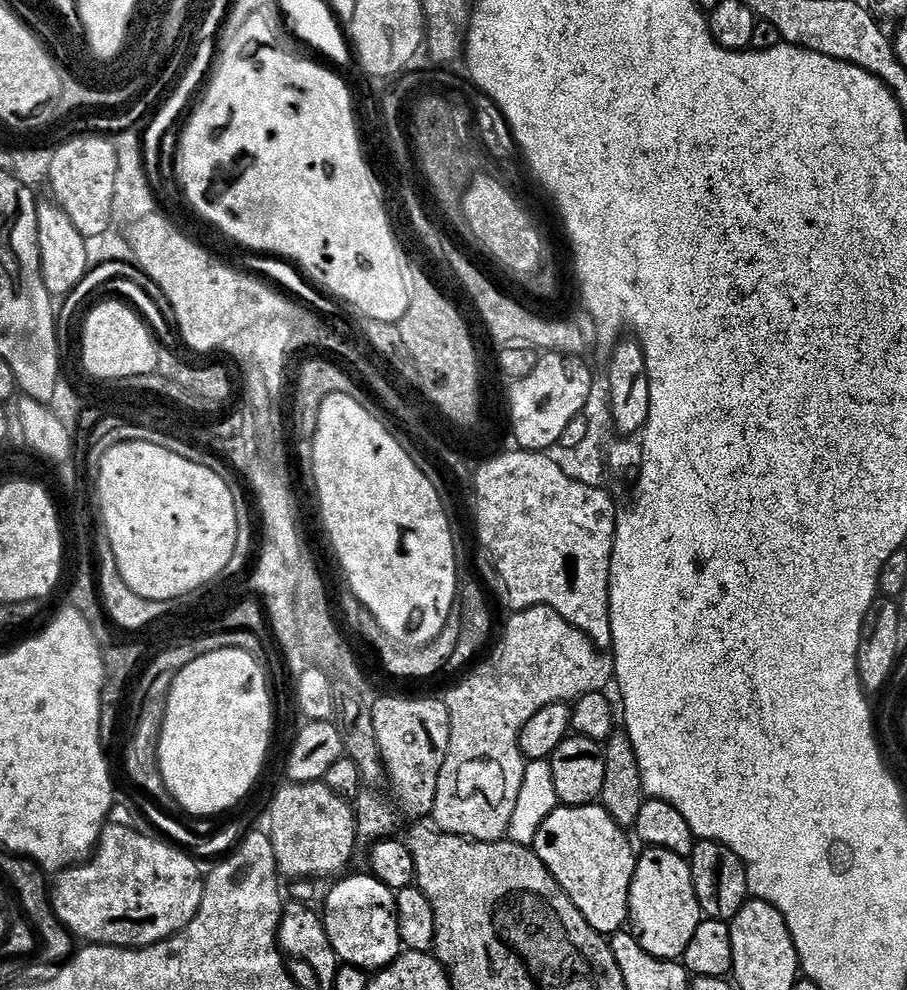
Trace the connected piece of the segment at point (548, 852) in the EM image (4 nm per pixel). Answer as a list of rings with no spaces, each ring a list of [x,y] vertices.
[[[596,802],[558,806],[550,814],[550,818],[542,822],[536,835],[534,851],[538,858],[542,858],[546,870],[550,870],[558,886],[566,890],[566,894],[574,902],[574,906],[578,906],[582,918],[586,918],[588,925],[605,938],[621,931],[629,923],[630,886],[634,878],[638,852],[637,849],[632,849],[633,841],[630,836],[628,841],[628,836],[629,833]]]

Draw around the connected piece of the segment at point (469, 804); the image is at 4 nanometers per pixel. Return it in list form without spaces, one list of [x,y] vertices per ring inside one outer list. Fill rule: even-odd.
[[[534,606],[511,614],[496,653],[477,672],[469,671],[469,676],[443,697],[450,714],[450,750],[442,774],[438,774],[438,794],[434,798],[430,820],[439,831],[449,832],[451,836],[467,836],[469,840],[505,839],[524,778],[526,761],[520,751],[520,735],[526,722],[530,722],[542,706],[575,702],[591,692],[604,692],[607,684],[611,685],[614,680],[613,657],[597,648],[585,632],[566,622],[558,610]],[[487,780],[492,784],[500,780],[504,788],[484,788]]]

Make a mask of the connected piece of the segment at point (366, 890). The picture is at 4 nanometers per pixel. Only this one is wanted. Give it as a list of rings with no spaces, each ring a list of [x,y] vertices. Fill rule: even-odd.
[[[371,874],[347,876],[340,878],[345,880],[335,881],[337,884],[324,900],[322,919],[325,932],[343,963],[365,970],[386,968],[402,951],[393,889]]]

